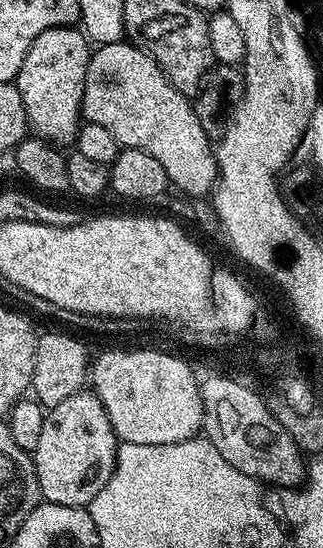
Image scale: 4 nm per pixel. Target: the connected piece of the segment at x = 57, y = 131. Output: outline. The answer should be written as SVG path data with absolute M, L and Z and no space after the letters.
M53 26L36 40L32 40L32 48L28 48L28 56L24 56L24 64L20 64L20 72L16 79L16 85L20 92L22 107L26 113L27 127L37 137L43 138L51 144L73 143L78 136L78 127L82 118L82 97L84 96L84 76L88 72L91 43L81 29L73 26Z

